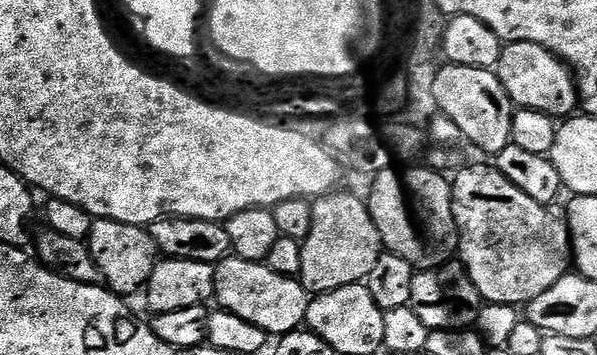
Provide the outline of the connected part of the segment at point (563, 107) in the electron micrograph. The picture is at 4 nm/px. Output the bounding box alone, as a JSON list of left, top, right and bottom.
[495,42,578,119]

